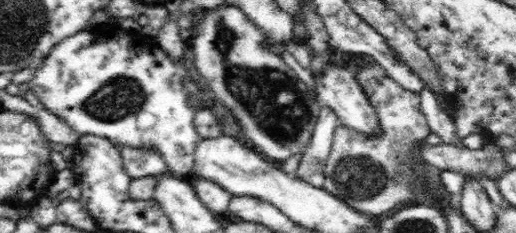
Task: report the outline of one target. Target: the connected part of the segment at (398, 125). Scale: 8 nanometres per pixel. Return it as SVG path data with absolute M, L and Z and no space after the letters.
M365 64L357 72L357 81L361 84L360 88L365 90L368 104L371 104L376 114L376 124L380 133L365 133L356 130L349 125L337 126L333 135L331 152L329 153L325 170L323 188L334 194L339 200L346 202L355 210L362 211L363 214L379 216L395 208L395 204L403 204L417 196L425 186L439 186L441 170L431 163L431 166L423 166L419 160L413 158L413 148L419 146L419 140L424 140L429 136L430 128L426 118L421 111L420 95L411 92L395 82L387 75L387 71L379 64Z

